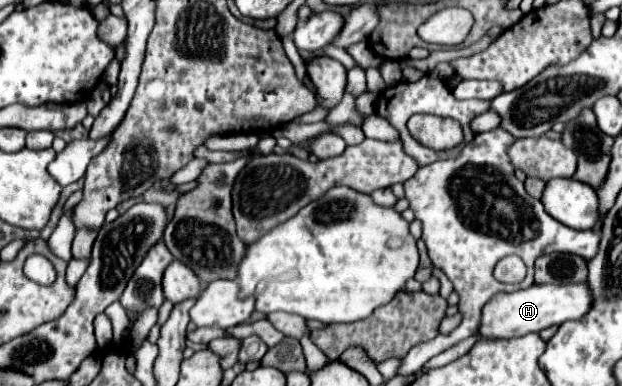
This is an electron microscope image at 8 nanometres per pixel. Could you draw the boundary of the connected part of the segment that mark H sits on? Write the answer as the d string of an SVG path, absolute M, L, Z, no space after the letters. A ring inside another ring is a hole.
M533 283L529 289L495 295L483 307L479 333L483 337L499 337L499 339L521 337L525 333L539 333L541 329L547 329L551 325L561 325L565 321L575 321L585 317L591 305L593 305L593 297L587 283L561 283L561 285Z

